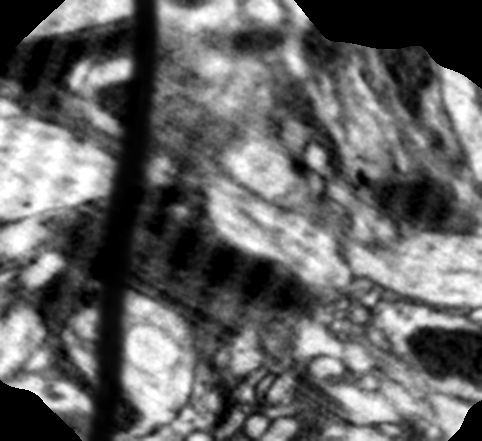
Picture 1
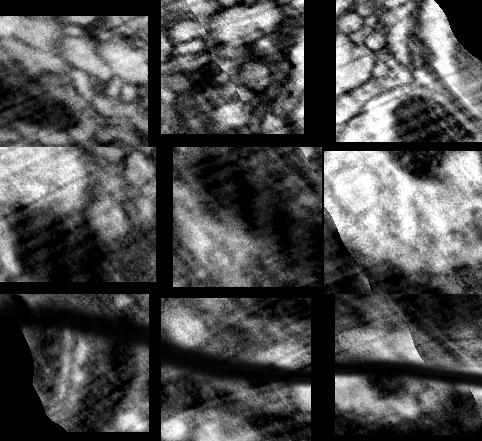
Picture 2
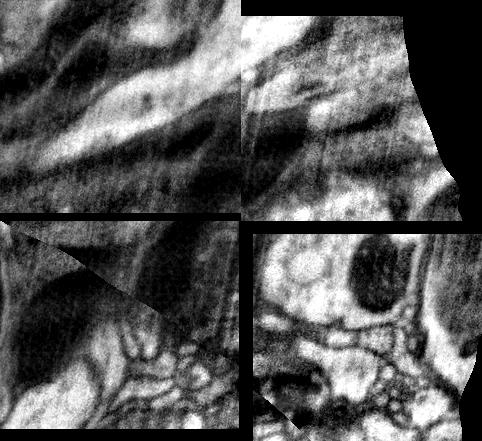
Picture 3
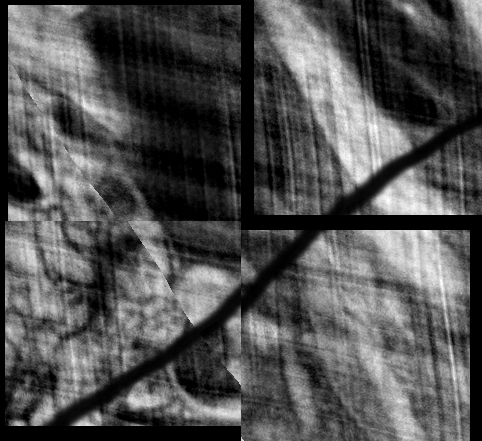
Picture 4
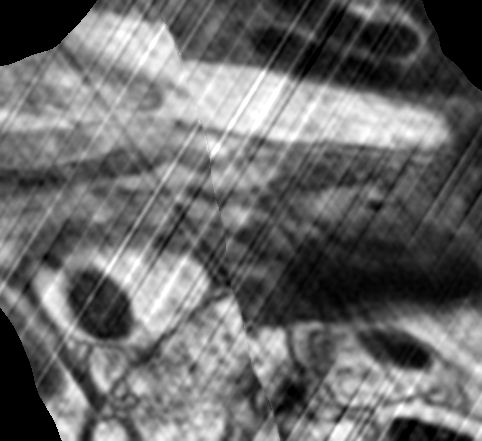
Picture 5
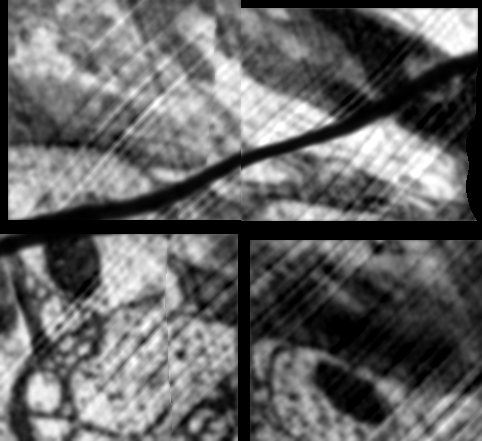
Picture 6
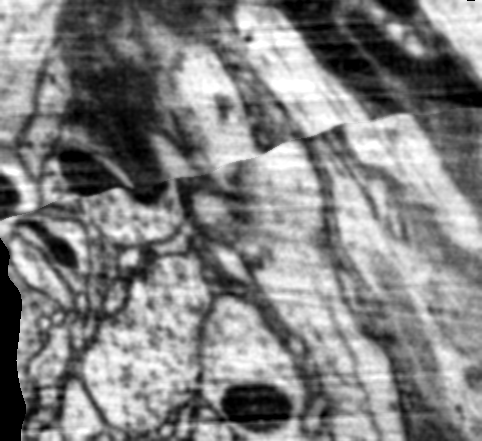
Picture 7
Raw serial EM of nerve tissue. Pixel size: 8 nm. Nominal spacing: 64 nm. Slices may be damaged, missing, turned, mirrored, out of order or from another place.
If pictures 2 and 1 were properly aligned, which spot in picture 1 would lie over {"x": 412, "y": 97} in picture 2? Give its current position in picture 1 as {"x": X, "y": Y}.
{"x": 125, "y": 433}

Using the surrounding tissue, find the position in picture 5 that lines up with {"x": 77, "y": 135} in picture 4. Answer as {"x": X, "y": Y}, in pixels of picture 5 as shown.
{"x": 393, "y": 353}

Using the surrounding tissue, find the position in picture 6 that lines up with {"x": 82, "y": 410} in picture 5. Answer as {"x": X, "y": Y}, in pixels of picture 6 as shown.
{"x": 23, "y": 354}

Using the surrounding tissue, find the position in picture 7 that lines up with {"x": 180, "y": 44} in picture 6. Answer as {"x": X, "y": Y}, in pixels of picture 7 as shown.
{"x": 480, "y": 284}

